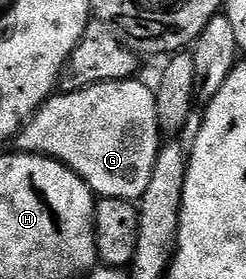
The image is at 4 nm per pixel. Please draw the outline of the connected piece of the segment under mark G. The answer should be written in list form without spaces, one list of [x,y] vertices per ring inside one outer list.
[[[138,80],[109,81],[75,93],[51,96],[18,130],[17,148],[64,163],[99,198],[141,201],[152,179],[152,167],[156,167],[160,130],[155,90]]]

